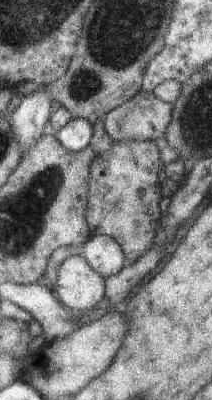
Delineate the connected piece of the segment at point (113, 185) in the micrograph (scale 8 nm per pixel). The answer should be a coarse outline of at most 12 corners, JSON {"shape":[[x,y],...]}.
{"shape":[[120,141],[95,165],[91,236],[111,234],[129,263],[162,225],[156,141]]}

